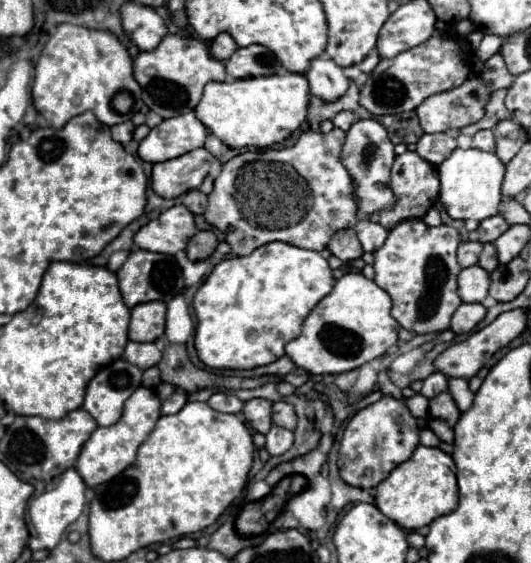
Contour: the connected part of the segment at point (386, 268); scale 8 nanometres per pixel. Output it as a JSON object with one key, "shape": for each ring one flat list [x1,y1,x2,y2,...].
{"shape":[[407,219,389,231,385,243,373,253,375,283,385,289,393,299,391,315,397,323,417,335,445,331,451,315,461,305,457,295,457,245,461,237,449,225,427,227,421,219]]}

